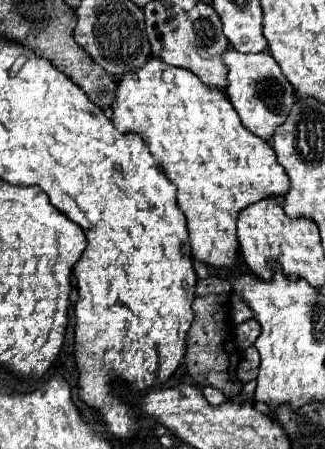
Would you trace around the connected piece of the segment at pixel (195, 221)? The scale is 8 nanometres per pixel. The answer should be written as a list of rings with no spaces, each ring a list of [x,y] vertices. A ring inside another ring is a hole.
[[[149,57],[145,67],[129,71],[117,85],[115,103],[111,107],[109,119],[121,133],[137,133],[151,155],[161,163],[169,181],[177,187],[177,205],[187,217],[189,243],[193,249],[193,259],[205,265],[233,271],[239,265],[237,251],[237,217],[239,213],[267,197],[283,197],[289,191],[289,177],[281,169],[273,147],[269,141],[263,141],[249,133],[225,93],[207,87],[199,77],[187,69],[169,67],[157,57]]]

